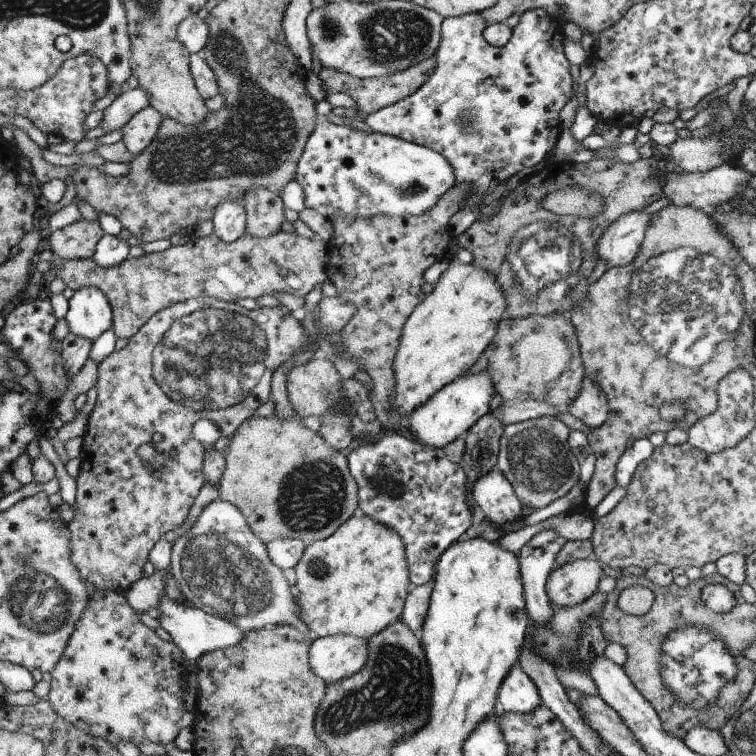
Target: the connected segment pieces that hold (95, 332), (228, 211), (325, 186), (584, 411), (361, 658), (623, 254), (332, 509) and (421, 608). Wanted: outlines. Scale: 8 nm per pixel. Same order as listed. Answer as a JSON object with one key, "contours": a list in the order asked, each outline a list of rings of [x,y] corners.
{"contours":[[[[84,286],[76,290],[69,299],[65,318],[70,333],[92,342],[113,326],[113,314],[108,298],[96,286]]],[[[222,202],[213,216],[213,233],[226,244],[246,233],[246,209],[243,202]]],[[[325,119],[317,123],[312,134],[308,137],[302,158],[300,158],[297,164],[295,179],[298,181],[298,184],[302,186],[304,206],[316,210],[316,212],[322,214],[322,216],[327,219],[336,216],[336,213],[342,214],[342,216],[354,216],[354,218],[374,218],[375,216],[388,216],[388,218],[402,216],[402,218],[404,218],[404,216],[422,216],[422,214],[428,212],[432,206],[436,206],[436,202],[455,185],[456,181],[454,168],[450,166],[450,162],[448,162],[442,154],[438,154],[438,152],[427,146],[417,145],[413,142],[408,142],[390,134],[382,134],[377,131],[368,133],[356,128],[352,129],[347,126],[335,125]]],[[[584,378],[580,394],[568,404],[567,412],[582,420],[591,429],[602,426],[609,415],[609,401],[598,382]]],[[[350,635],[318,637],[309,650],[310,668],[327,685],[360,672],[368,658],[368,639]]],[[[644,209],[618,218],[596,242],[596,260],[606,264],[608,269],[632,262],[640,250],[650,220],[652,215],[646,214]]],[[[298,413],[294,414],[292,418],[284,418],[284,420],[280,420],[278,416],[274,415],[266,418],[252,416],[235,430],[232,442],[229,442],[228,452],[224,453],[226,468],[224,468],[224,474],[220,478],[220,485],[217,487],[218,499],[228,501],[230,504],[238,507],[256,538],[261,539],[265,543],[278,540],[279,538],[300,539],[305,541],[307,545],[317,540],[324,540],[331,534],[334,534],[354,514],[354,510],[359,506],[358,485],[354,482],[352,474],[350,474],[346,452],[334,450],[332,445],[329,445],[318,432],[311,430],[308,426],[304,426],[300,417]]],[[[433,579],[422,586],[411,587],[406,597],[400,619],[412,632],[416,632],[416,630],[420,630],[423,627],[434,581]]]]}

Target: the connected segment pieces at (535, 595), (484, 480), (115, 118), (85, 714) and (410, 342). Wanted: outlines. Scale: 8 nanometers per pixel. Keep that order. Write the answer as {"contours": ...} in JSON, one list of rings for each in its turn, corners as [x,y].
{"contours":[[[[542,530],[536,536],[532,536],[518,552],[518,562],[520,562],[520,576],[524,585],[525,610],[535,624],[548,624],[552,618],[552,606],[546,594],[546,582],[550,572],[555,568],[556,558],[562,550],[562,546],[568,542],[567,533],[565,535],[556,534],[556,530]]],[[[497,468],[476,480],[472,486],[472,500],[476,502],[481,517],[498,528],[522,518],[522,503],[512,484]]],[[[144,88],[130,89],[115,98],[112,104],[103,110],[103,119],[99,127],[106,131],[105,134],[111,134],[126,126],[146,105]]],[[[92,589],[94,596],[92,600],[86,604],[86,610],[82,614],[81,620],[77,623],[73,636],[70,638],[70,642],[66,645],[65,654],[62,654],[62,658],[58,661],[57,666],[54,666],[52,672],[50,672],[52,679],[50,682],[50,692],[48,693],[47,700],[50,701],[50,706],[54,709],[54,712],[71,722],[90,736],[94,738],[103,738],[106,742],[116,747],[116,744],[121,741],[132,742],[136,746],[144,742],[152,742],[156,744],[170,744],[178,732],[184,728],[184,726],[191,726],[194,716],[192,712],[188,714],[188,710],[184,710],[184,694],[182,694],[182,678],[184,678],[184,672],[186,672],[186,658],[184,658],[184,652],[174,644],[174,641],[168,642],[168,640],[162,640],[156,634],[155,629],[151,629],[144,625],[142,621],[138,619],[136,611],[129,604],[129,600],[122,592],[116,592],[114,590],[95,590]]],[[[450,259],[448,270],[434,284],[432,293],[406,320],[394,356],[396,386],[394,394],[390,394],[390,408],[402,418],[403,425],[432,394],[471,370],[494,340],[504,314],[506,296],[498,288],[498,282],[494,282],[494,274],[489,269],[474,267],[472,262]]]]}

